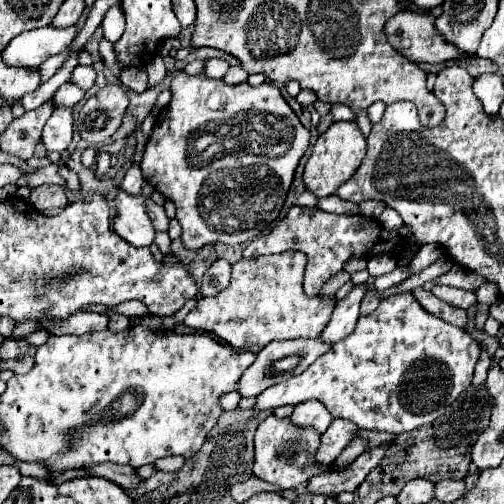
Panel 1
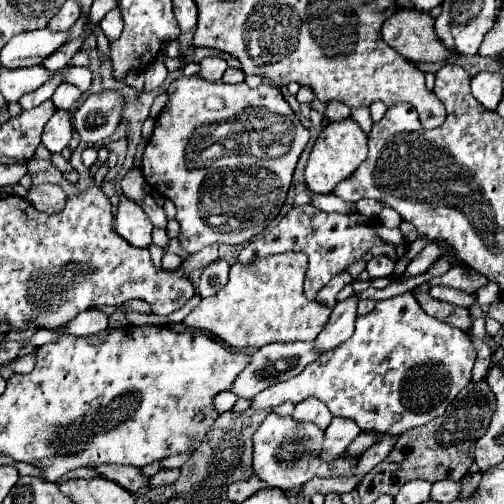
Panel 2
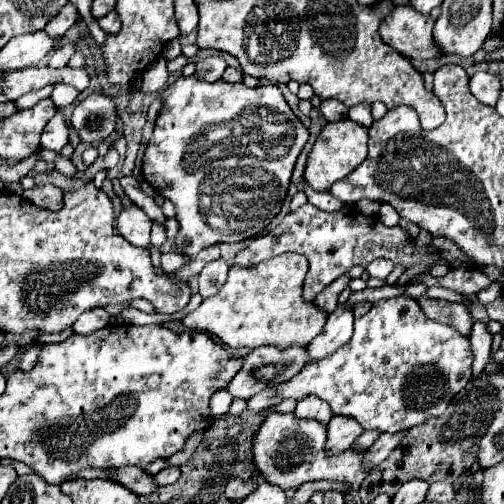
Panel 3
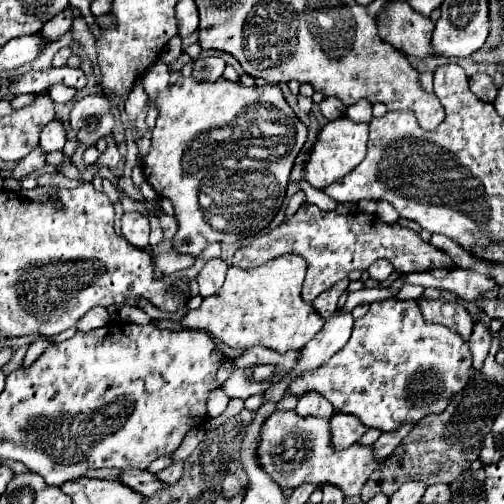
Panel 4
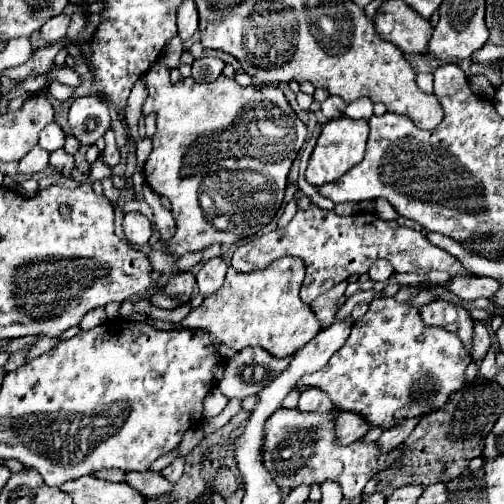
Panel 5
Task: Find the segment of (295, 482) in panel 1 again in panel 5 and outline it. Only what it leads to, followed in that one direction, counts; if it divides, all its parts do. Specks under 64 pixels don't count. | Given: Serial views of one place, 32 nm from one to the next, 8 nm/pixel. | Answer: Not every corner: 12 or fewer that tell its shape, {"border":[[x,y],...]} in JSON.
{"border":[[278,408],[264,468],[292,490],[326,480],[358,498],[400,450],[340,446],[334,416]]}

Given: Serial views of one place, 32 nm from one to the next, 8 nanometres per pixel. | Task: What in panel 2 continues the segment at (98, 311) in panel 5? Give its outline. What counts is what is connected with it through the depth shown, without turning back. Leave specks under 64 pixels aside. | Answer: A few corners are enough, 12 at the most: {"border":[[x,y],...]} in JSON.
{"border":[[98,310],[80,312],[60,334],[88,336],[108,328]]}

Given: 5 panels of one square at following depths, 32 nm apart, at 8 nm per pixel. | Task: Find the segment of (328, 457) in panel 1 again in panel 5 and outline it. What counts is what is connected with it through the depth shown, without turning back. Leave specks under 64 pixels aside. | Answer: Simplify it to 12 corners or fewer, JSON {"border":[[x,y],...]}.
{"border":[[354,412],[336,416],[336,436],[342,444],[360,440],[368,430]]}

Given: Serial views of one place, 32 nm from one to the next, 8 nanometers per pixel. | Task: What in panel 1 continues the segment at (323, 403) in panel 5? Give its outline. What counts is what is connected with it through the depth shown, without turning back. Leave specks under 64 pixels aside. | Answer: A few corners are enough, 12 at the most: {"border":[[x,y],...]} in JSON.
{"border":[[318,400],[298,404],[290,420],[324,434],[332,414]]}

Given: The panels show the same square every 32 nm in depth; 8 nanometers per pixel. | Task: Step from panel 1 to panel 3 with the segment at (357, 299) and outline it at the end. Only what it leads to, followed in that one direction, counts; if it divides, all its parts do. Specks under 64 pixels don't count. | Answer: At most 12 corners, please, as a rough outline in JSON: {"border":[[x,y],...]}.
{"border":[[338,304],[308,344],[310,364],[336,352],[354,330],[354,306]]}

